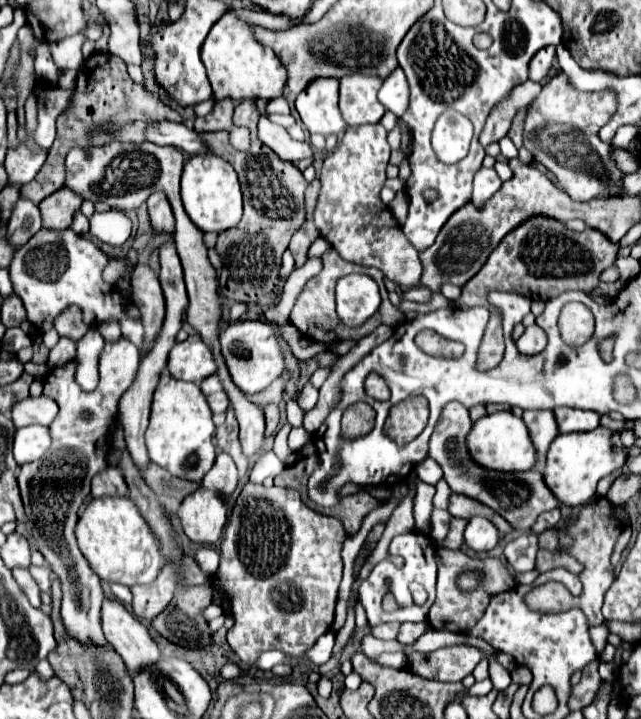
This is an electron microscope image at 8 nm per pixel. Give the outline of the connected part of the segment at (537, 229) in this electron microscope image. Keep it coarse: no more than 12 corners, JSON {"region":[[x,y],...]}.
{"region":[[529,217],[501,239],[455,305],[495,289],[543,301],[589,293],[617,245]]}

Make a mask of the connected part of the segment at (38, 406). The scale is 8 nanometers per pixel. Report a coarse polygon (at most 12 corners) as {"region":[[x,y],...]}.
{"region":[[45,395],[13,405],[17,427],[51,425],[57,403]]}

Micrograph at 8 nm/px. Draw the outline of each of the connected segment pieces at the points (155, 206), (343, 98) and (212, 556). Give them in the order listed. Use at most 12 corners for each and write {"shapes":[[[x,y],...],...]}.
{"shapes":[[[163,191],[147,199],[157,231],[173,231],[175,219]],[[351,73],[339,80],[347,125],[379,123],[381,77]],[[199,547],[195,561],[209,575],[219,567],[219,553]]]}

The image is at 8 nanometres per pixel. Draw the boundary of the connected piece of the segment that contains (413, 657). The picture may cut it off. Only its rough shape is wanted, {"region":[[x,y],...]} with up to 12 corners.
{"region":[[453,645],[406,655],[407,671],[435,681],[461,681],[483,653]]}

